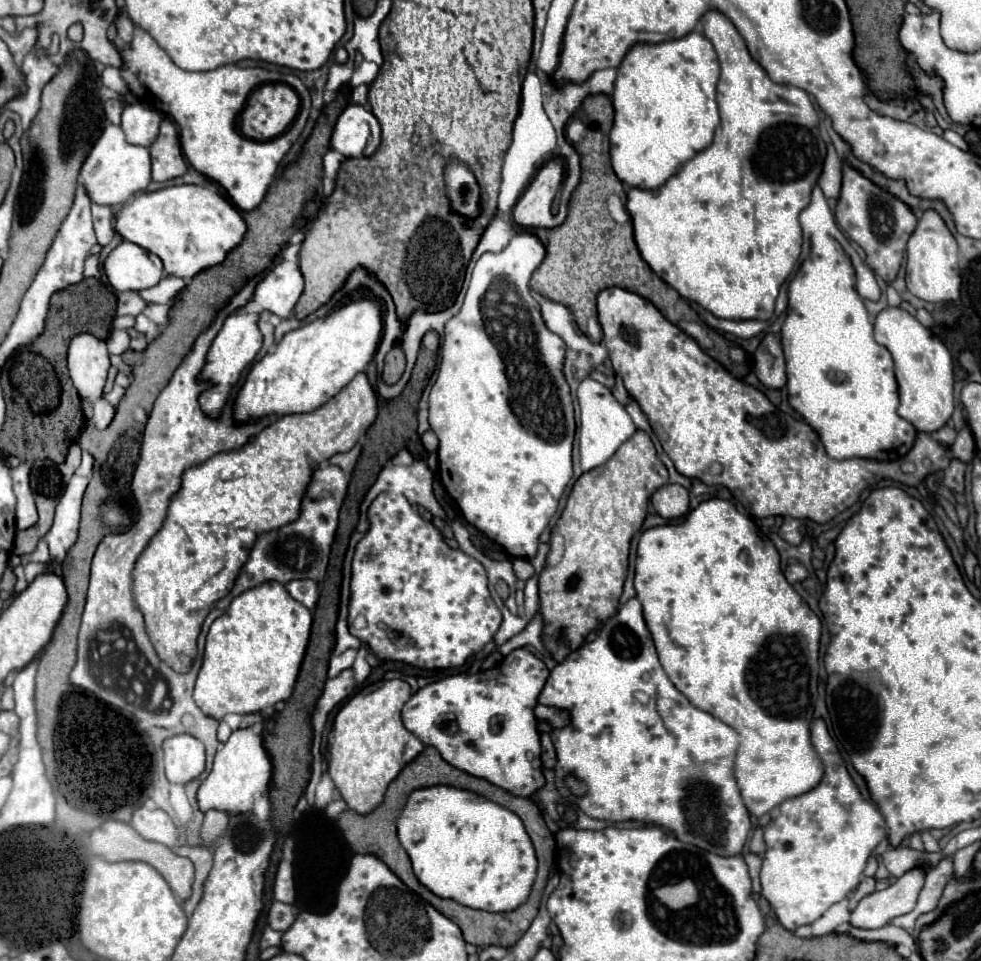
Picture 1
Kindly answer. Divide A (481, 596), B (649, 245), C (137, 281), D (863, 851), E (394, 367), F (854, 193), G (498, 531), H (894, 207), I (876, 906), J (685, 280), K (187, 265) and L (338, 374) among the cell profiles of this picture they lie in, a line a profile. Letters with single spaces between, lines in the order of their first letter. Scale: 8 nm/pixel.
A
B J
C
D
E
F H
G
I
K
L

